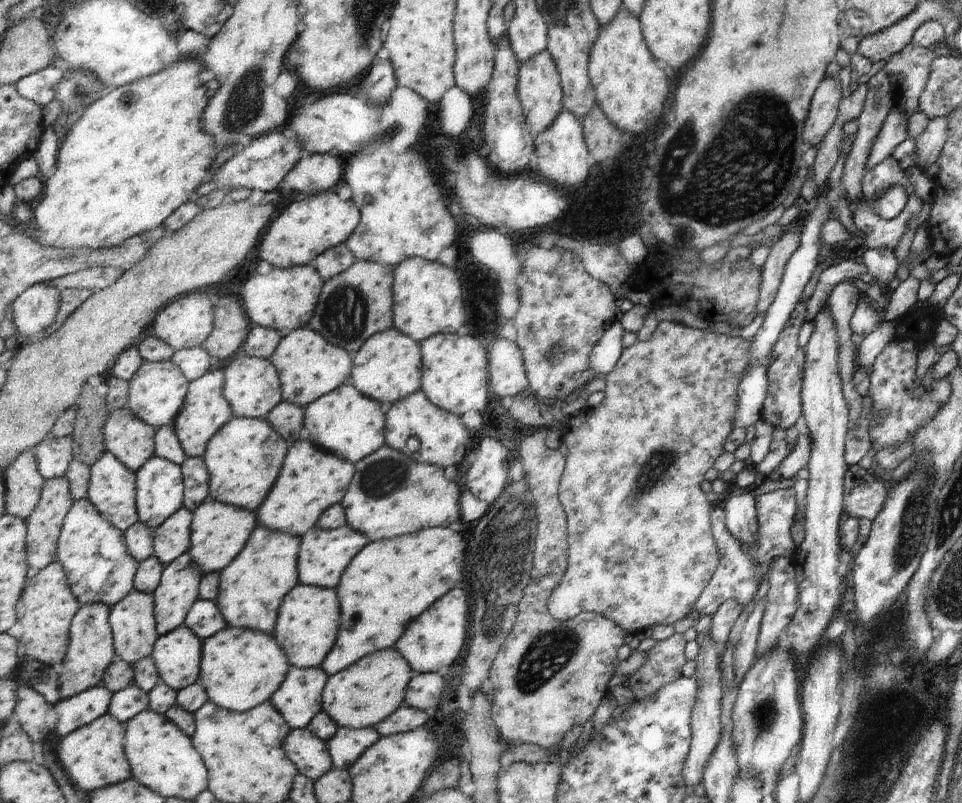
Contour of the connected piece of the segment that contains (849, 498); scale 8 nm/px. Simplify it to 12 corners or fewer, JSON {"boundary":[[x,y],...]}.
{"boundary":[[847,465],[841,512],[870,521],[887,490],[869,470]]}

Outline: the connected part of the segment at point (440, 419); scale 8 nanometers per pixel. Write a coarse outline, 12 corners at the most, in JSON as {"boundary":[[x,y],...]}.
{"boundary":[[423,390],[386,407],[386,444],[419,464],[458,467],[471,444],[462,417]]}

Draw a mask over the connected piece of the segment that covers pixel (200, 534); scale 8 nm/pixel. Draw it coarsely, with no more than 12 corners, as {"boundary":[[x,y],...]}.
{"boundary":[[211,498],[194,512],[189,552],[217,602],[220,572],[241,554],[256,513]]}

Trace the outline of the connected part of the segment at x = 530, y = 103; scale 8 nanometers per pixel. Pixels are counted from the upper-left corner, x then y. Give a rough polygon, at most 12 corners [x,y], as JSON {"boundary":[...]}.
{"boundary":[[547,50],[520,64],[519,98],[530,131],[547,132],[564,109]]}

